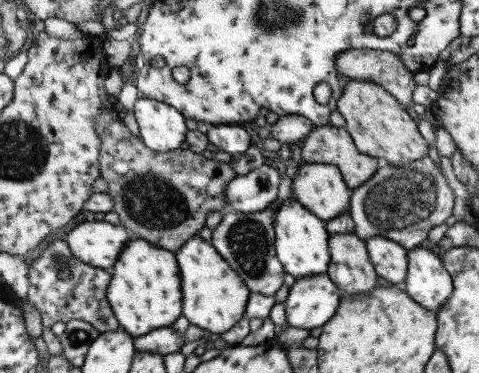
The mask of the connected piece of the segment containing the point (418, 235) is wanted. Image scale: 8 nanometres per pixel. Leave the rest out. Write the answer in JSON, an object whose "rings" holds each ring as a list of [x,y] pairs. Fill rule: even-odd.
{"rings":[[[428,156],[402,167],[379,164],[372,177],[355,187],[348,199],[353,233],[363,242],[378,235],[387,237],[407,250],[422,243],[432,227],[444,223],[452,213],[452,206],[454,193],[448,187],[441,169]]]}

